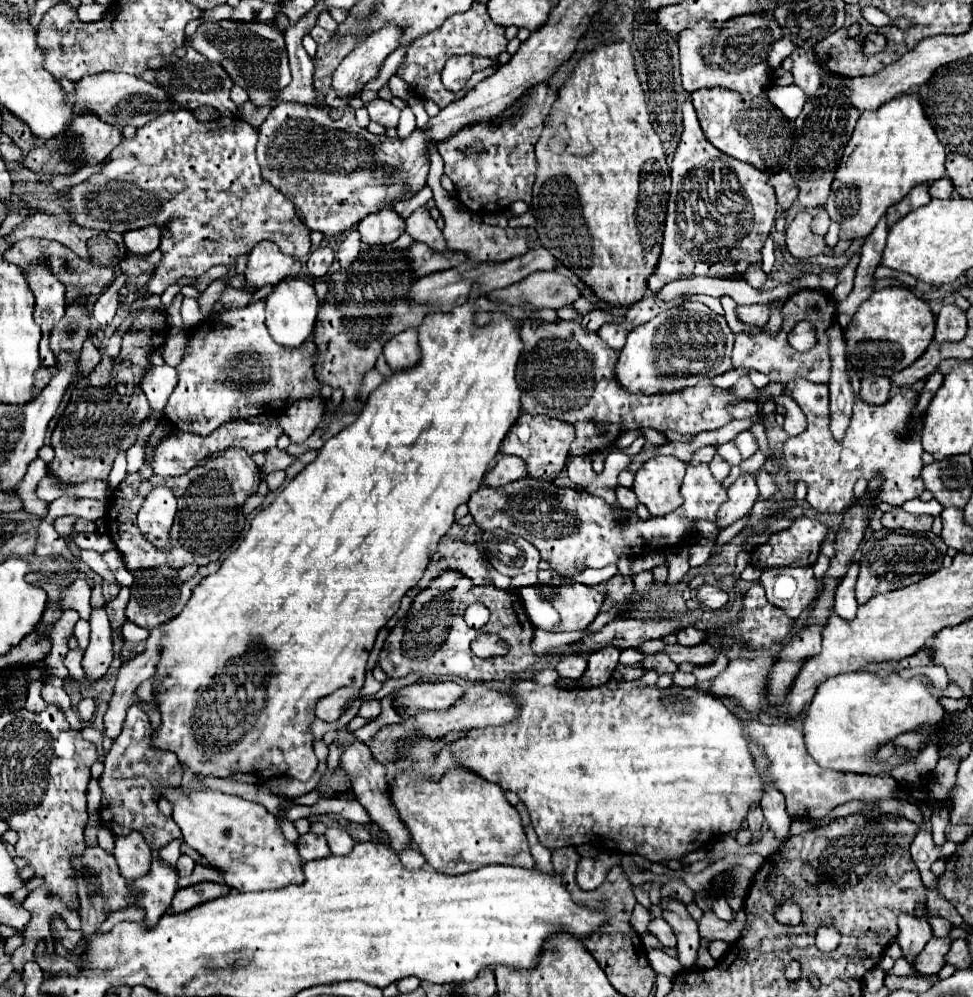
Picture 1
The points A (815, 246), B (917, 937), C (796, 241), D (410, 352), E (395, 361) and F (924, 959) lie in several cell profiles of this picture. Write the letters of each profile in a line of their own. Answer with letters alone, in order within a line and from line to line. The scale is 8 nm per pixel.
A C
B
D E
F

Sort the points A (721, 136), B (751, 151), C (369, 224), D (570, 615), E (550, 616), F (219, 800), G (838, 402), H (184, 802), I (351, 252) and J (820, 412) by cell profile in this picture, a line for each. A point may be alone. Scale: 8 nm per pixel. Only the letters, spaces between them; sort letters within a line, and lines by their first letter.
A B
C
D
E
F H
G
I
J

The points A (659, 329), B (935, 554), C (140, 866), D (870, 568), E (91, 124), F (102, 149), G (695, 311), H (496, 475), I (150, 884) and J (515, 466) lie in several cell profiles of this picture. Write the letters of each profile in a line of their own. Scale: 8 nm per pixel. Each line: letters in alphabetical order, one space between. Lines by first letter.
A G
B D
C
E F
H J
I

